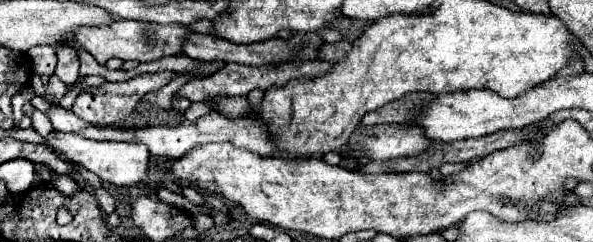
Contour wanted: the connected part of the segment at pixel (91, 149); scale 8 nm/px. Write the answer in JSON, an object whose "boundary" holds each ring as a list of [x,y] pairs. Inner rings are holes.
{"boundary":[[[53,132],[51,134],[51,146],[67,156],[71,162],[81,164],[83,168],[95,172],[103,182],[109,182],[113,186],[131,186],[141,182],[147,176],[147,162],[149,162],[149,150],[145,150],[143,144],[135,142],[97,142],[89,138],[81,138],[77,134],[65,134],[65,132]]]}

